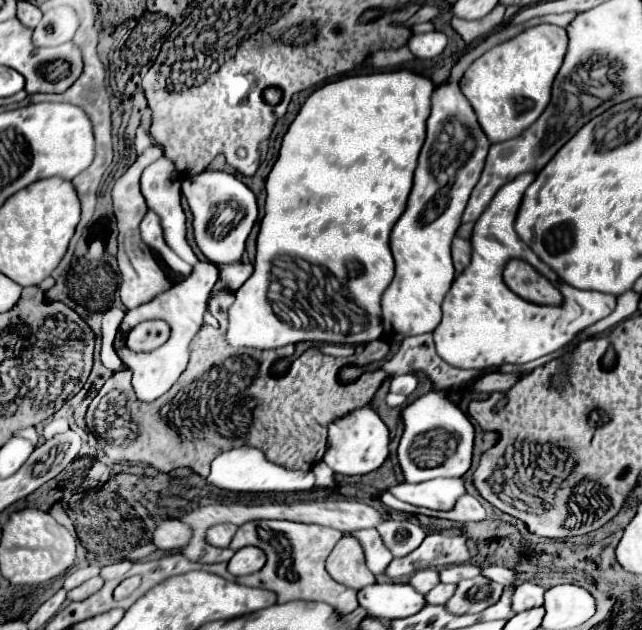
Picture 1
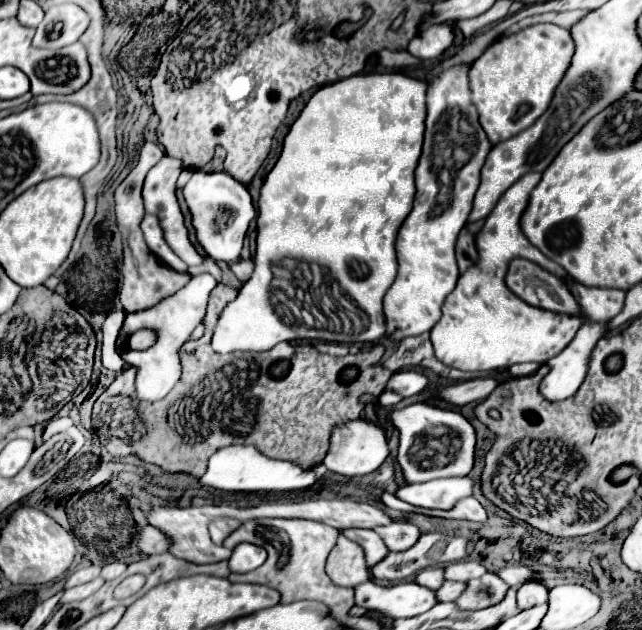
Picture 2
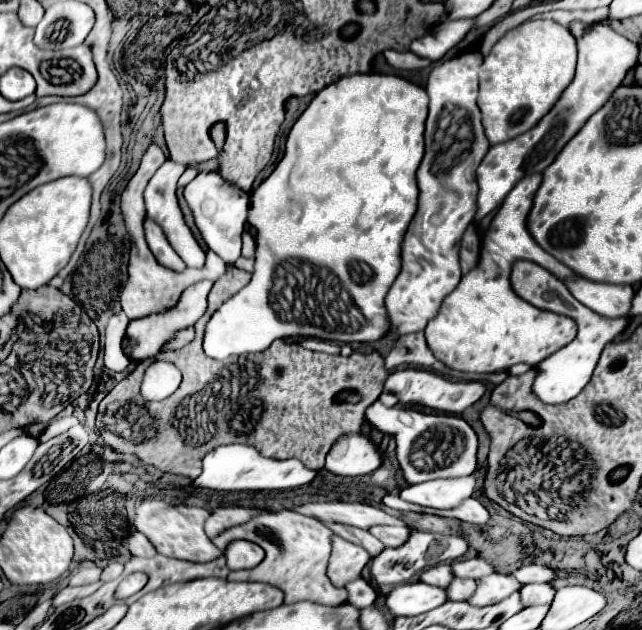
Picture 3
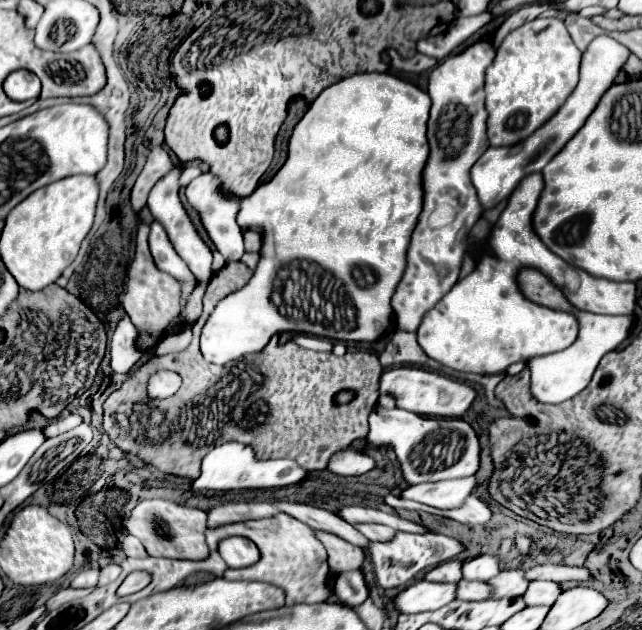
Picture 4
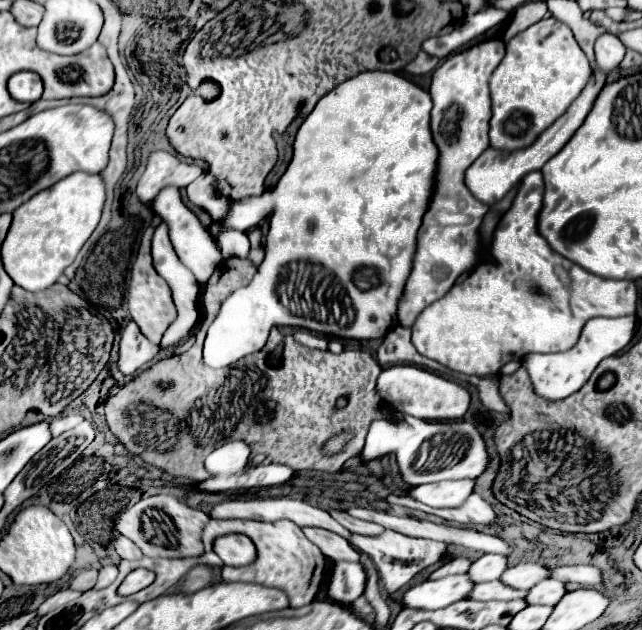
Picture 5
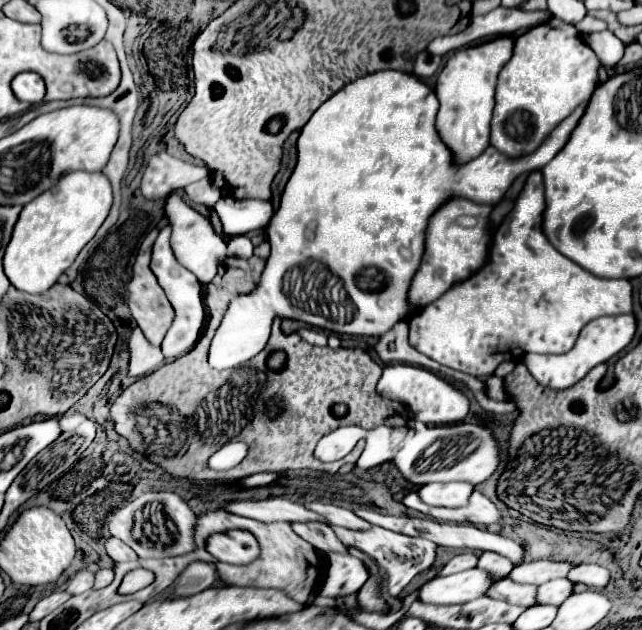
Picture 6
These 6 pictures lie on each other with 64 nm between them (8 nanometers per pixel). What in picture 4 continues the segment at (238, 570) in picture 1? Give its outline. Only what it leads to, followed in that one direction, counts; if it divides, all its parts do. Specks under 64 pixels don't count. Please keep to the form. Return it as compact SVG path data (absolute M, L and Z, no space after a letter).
M230 536L220 542L220 556L228 568L246 568L256 562L256 544L242 536Z

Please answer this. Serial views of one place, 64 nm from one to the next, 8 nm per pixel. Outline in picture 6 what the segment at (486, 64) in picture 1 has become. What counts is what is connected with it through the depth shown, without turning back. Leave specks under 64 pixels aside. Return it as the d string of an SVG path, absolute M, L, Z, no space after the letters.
M558 18L518 36L514 56L498 76L490 144L508 158L536 152L562 120L590 100L600 84L600 68L598 56L580 38L576 26Z

